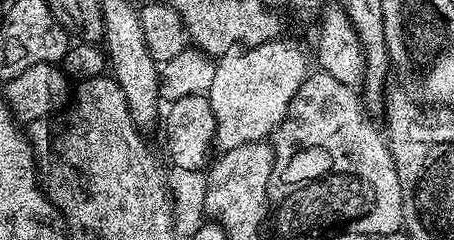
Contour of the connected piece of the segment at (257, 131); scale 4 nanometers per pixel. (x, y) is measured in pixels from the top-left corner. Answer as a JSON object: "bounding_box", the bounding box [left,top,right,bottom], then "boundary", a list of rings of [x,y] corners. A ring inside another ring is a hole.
{"bounding_box":[207,40,311,150],"boundary":[[[285,40],[228,49],[216,58],[215,80],[207,96],[215,115],[213,139],[218,150],[264,141],[285,120],[299,87],[311,72],[310,54],[308,57],[295,42]]]}

